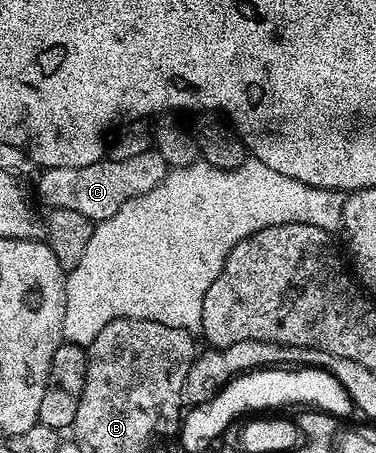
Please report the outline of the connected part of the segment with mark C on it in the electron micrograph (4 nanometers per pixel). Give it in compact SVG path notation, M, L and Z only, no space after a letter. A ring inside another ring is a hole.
M152 147L149 151L141 151L141 155L133 155L133 159L113 161L104 159L89 167L53 167L42 170L39 177L39 197L51 209L78 211L93 223L109 219L129 199L137 195L145 195L145 191L153 191L157 183L165 179L169 167L165 159Z

